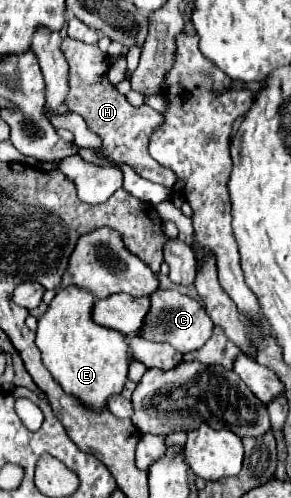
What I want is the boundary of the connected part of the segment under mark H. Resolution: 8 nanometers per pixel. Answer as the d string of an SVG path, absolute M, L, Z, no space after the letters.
M66 37L62 41L62 53L70 65L70 75L68 75L68 85L70 85L70 109L78 115L84 117L88 127L98 133L104 141L102 151L110 155L112 159L120 163L128 163L140 177L160 183L166 189L172 189L176 183L174 171L162 167L158 161L154 161L148 153L148 143L154 131L162 125L162 115L154 111L152 107L132 107L122 93L116 91L116 87L110 85L106 73L106 55L98 49L98 45L86 45L80 41L74 41Z

